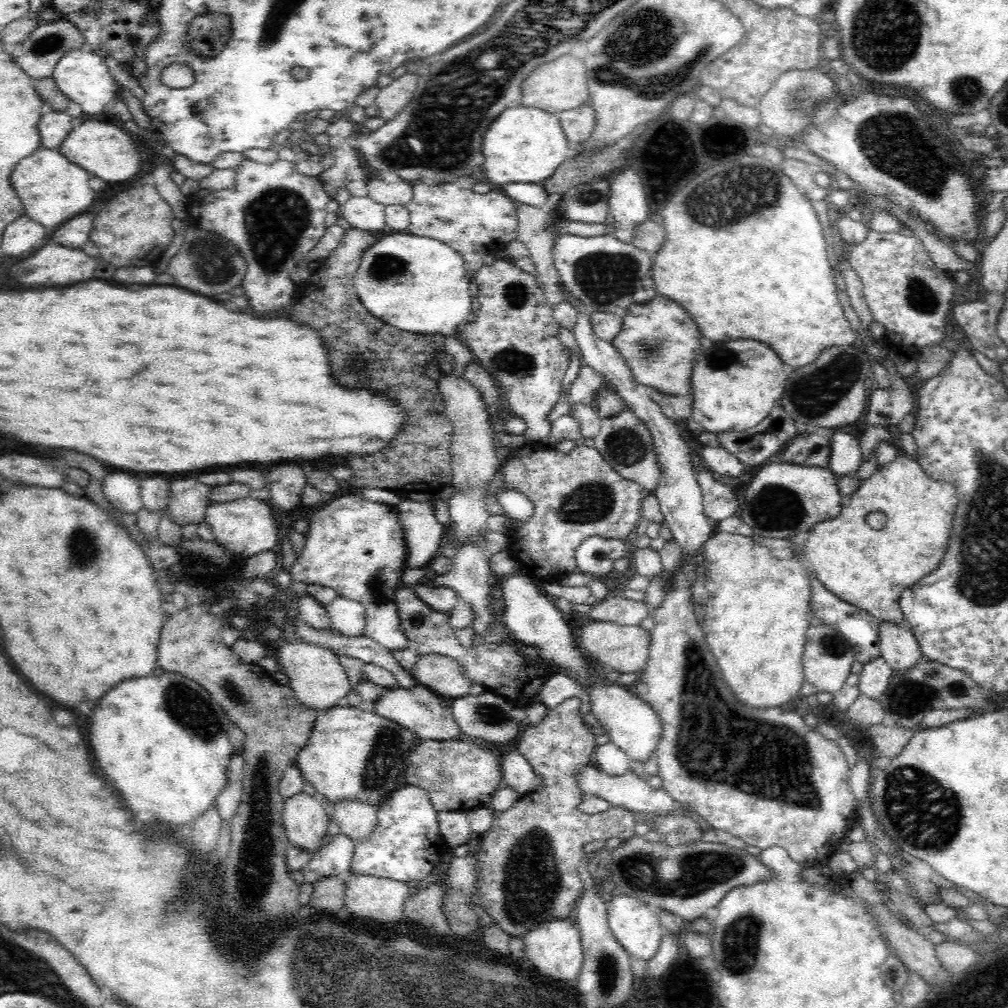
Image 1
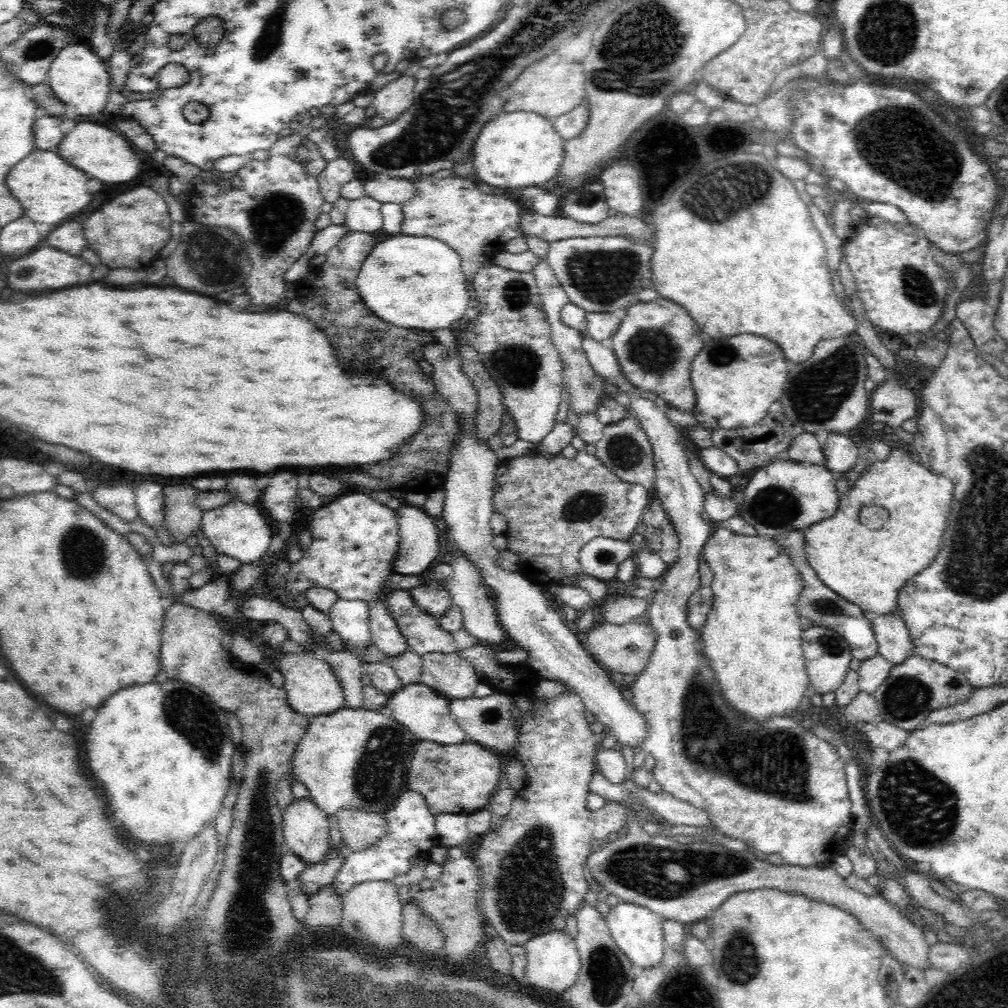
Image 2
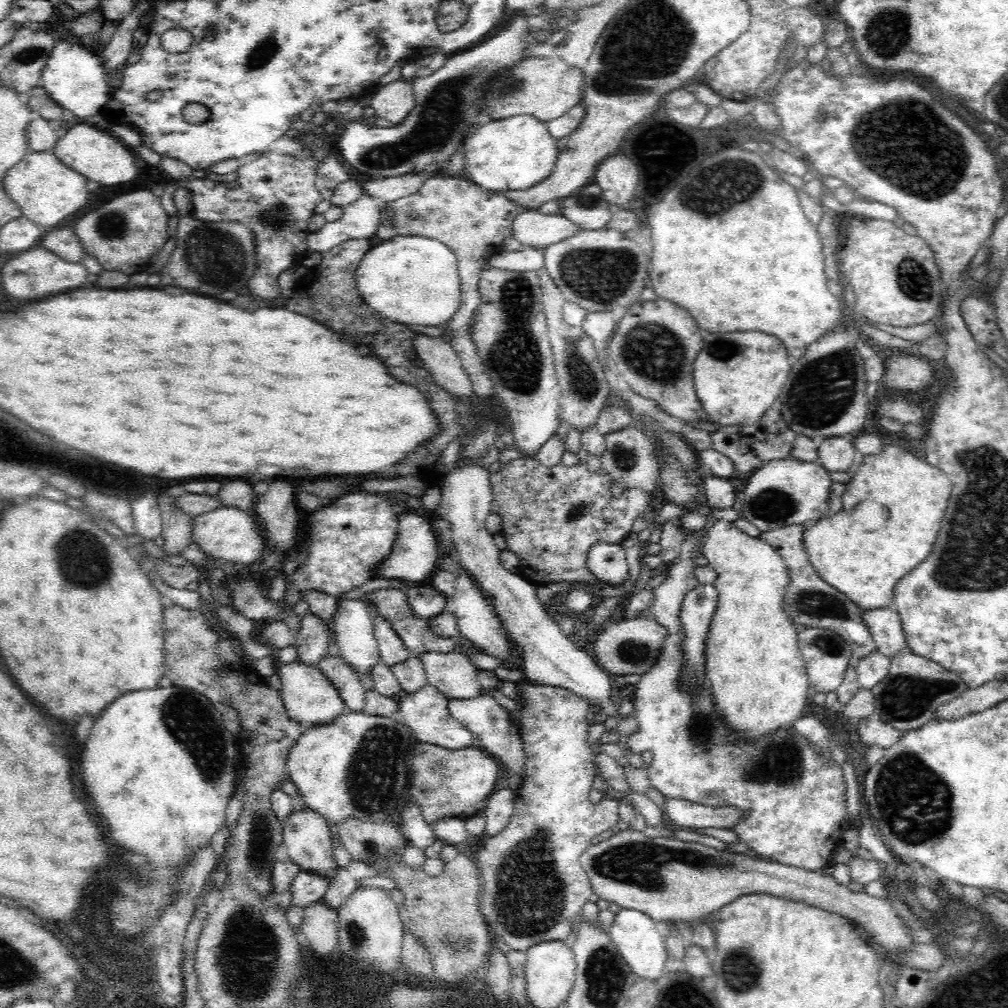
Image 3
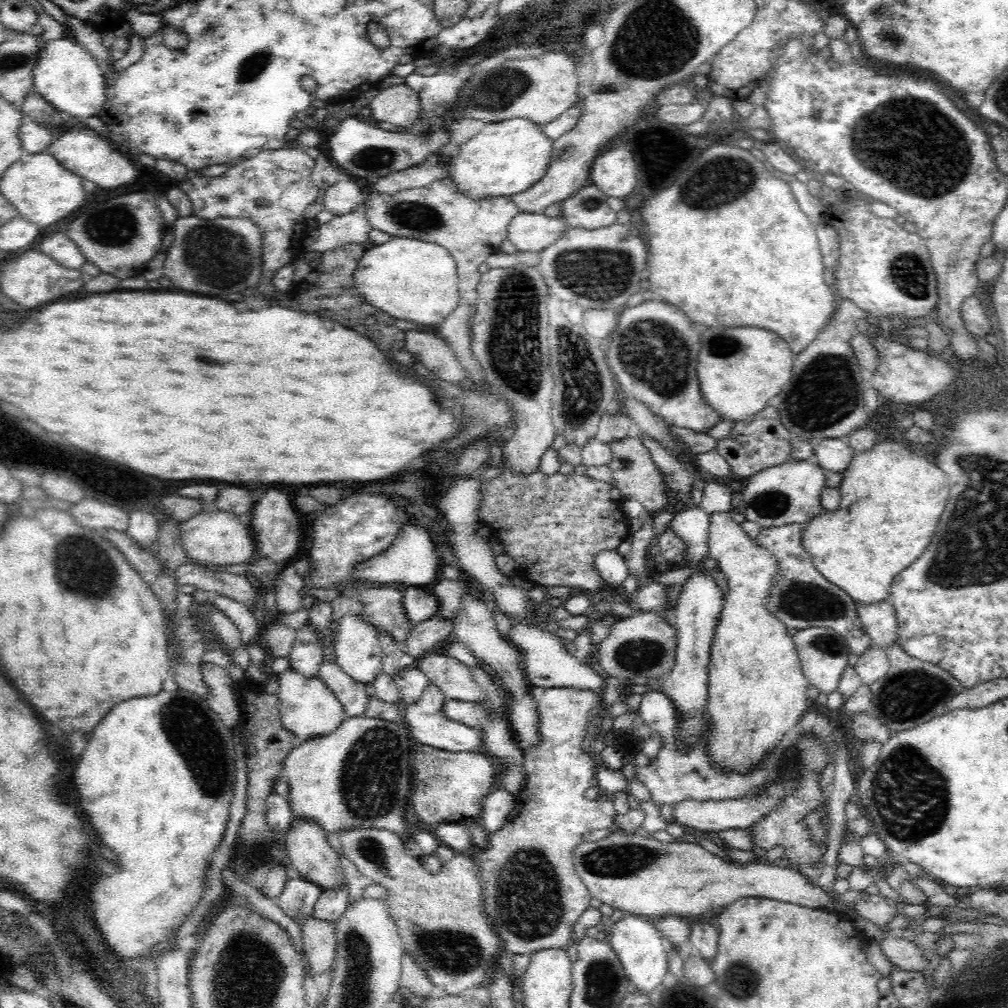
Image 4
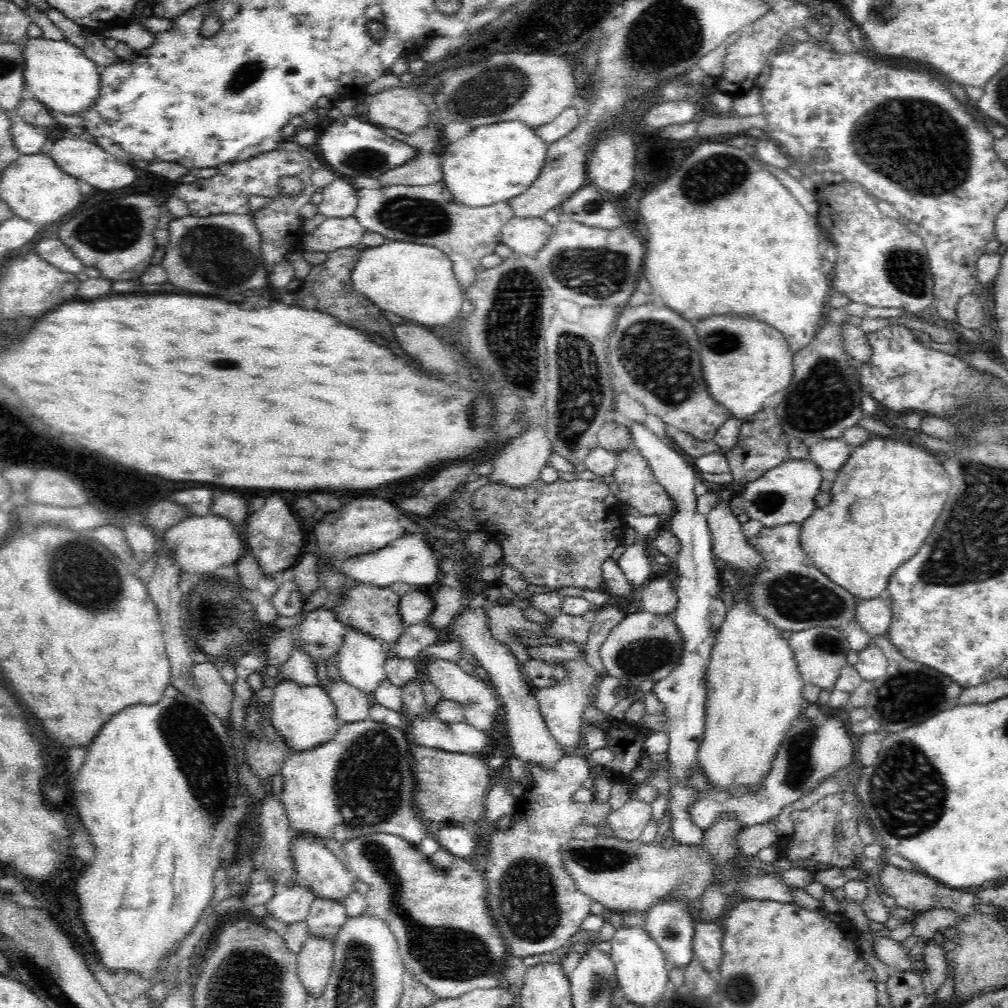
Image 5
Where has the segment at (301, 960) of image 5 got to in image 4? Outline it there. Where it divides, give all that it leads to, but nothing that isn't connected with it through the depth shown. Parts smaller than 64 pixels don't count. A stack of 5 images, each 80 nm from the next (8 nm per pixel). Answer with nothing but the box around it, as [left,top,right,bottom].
[301,915,337,976]

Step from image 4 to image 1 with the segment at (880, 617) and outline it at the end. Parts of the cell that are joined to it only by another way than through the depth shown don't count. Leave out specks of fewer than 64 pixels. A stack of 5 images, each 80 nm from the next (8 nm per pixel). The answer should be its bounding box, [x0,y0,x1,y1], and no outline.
[879,622,922,672]

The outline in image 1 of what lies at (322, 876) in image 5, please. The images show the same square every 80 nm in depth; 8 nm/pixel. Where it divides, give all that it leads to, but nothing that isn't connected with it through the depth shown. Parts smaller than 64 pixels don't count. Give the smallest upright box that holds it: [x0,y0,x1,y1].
[283,791,329,854]

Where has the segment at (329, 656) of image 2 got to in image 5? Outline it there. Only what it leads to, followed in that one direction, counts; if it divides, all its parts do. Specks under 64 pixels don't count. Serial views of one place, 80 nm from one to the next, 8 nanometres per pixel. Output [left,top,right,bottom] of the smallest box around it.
[328,679,370,724]

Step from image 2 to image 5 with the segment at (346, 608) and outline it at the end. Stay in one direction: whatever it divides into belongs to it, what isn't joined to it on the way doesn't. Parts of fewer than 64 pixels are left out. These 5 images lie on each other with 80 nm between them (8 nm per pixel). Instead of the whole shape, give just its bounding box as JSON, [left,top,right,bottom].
[337,626,387,694]

